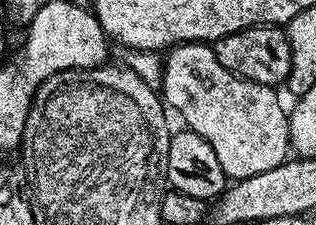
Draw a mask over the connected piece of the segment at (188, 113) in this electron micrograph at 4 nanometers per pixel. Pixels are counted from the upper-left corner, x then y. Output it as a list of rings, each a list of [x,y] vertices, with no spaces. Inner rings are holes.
[[[207,43],[199,44],[177,44],[167,53],[168,56],[164,60],[164,92],[162,88],[162,99],[169,109],[172,108],[185,120],[187,127],[199,134],[202,138],[206,138],[206,142],[210,142],[210,146],[214,150],[214,155],[218,158],[219,164],[222,166],[225,177],[229,181],[235,182],[245,180],[254,174],[262,174],[265,170],[274,170],[274,166],[285,163],[290,156],[289,138],[288,138],[288,117],[289,113],[286,108],[280,105],[280,96],[275,87],[271,84],[255,84],[252,80],[243,80],[240,76],[236,76],[230,70],[226,70],[226,66],[222,66],[222,62],[218,62],[215,47],[209,46]]]

